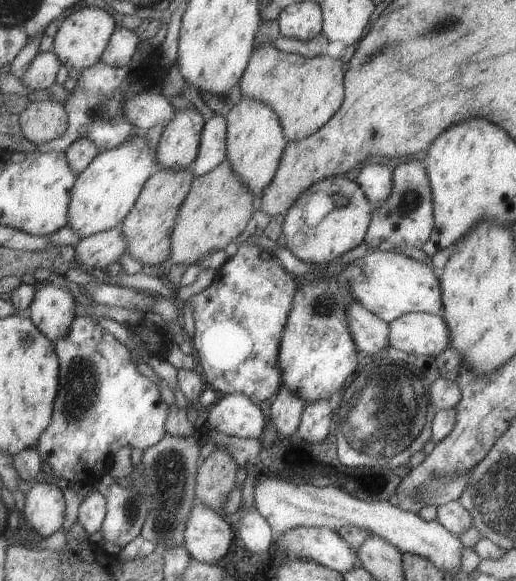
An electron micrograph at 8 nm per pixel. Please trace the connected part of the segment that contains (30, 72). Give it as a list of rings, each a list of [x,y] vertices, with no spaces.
[[[52,50],[38,51],[22,75],[22,85],[32,92],[50,87],[52,83],[55,83],[54,77],[56,77],[60,64]]]

